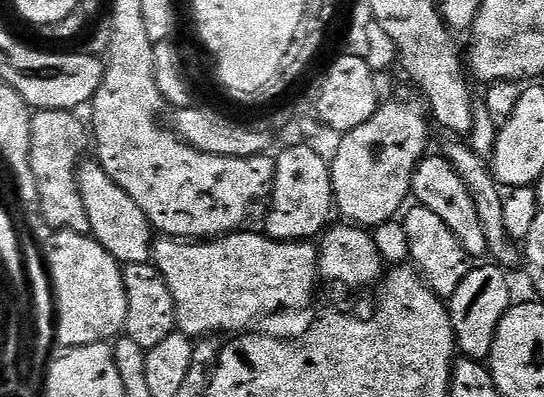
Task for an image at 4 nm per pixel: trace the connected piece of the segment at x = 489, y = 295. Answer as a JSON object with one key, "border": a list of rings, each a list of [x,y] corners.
{"border":[[[495,264],[477,266],[480,266],[477,270],[476,267],[469,269],[466,280],[458,284],[458,292],[454,292],[447,308],[448,315],[452,317],[457,351],[463,357],[473,358],[475,362],[484,362],[491,359],[498,324],[502,324],[502,316],[506,316],[509,306],[513,305],[514,297],[508,287],[509,275],[501,267]]]}

